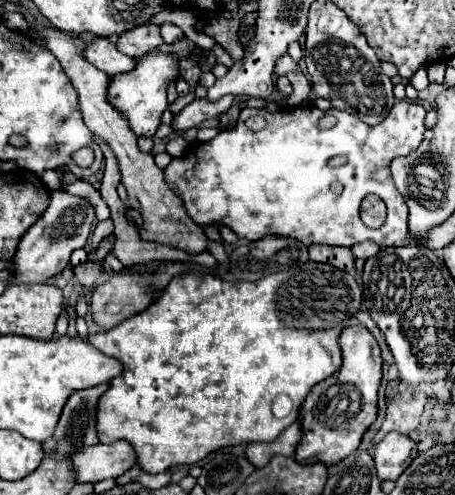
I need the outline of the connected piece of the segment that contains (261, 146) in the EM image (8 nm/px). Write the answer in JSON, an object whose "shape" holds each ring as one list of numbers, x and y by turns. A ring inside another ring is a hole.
{"shape":[[412,99,396,101,388,117,376,127,368,127,358,117,352,117,340,109,320,111,314,105,306,105,286,107,276,113,268,113,266,109,246,107,242,109,236,127,220,131,208,143,196,143,182,157,172,159,172,163,164,171,168,173,168,179,178,187,176,191,182,195,188,215,198,225,222,223,230,227,238,237,246,237,250,241,258,241,264,235,276,233,304,241,304,245,324,243,352,247,360,241,374,241,380,247,400,247,410,243,406,239,408,209,406,201,402,199,400,191,392,181,390,161,394,157,408,155,416,147,420,147,426,131,424,117,426,109],[254,115,266,119,266,127,262,131,250,131,244,125,244,121],[324,115,336,117,336,125,330,129,318,129,318,119],[370,193,378,195,388,207,386,223,380,229,366,227,358,215,360,203]]}

